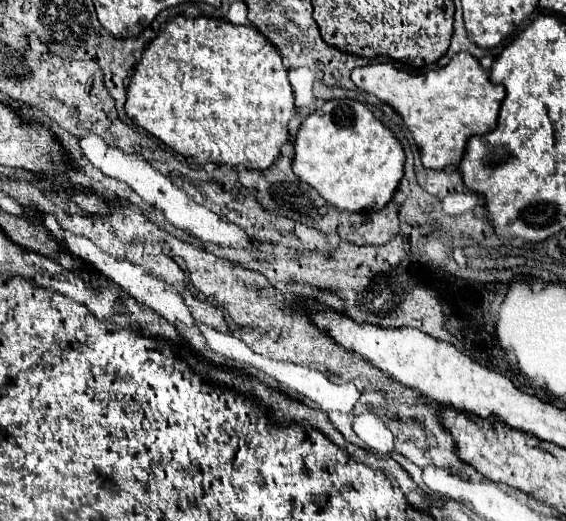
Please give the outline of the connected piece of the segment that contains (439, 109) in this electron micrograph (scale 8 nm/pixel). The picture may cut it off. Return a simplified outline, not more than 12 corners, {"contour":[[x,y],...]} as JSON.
{"contour":[[470,53],[352,81],[402,117],[428,169],[496,127],[504,87]]}

